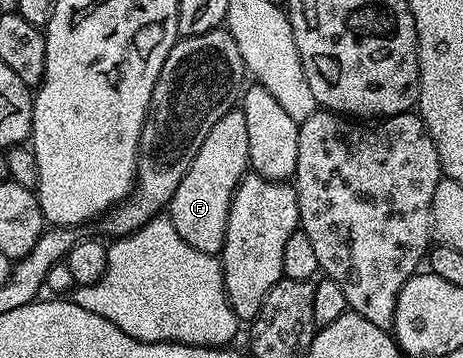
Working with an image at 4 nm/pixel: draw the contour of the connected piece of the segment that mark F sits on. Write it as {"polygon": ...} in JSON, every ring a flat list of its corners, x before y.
{"polygon":[[240,110,227,112,222,118,218,118,218,122,214,122,210,129,210,134,206,134,206,142,198,146,194,162,190,162,182,182,178,182,178,190,174,190,166,209,167,215,174,222,174,230,178,230,178,234,182,234,182,238,190,242,194,250,202,250,211,256,224,251,230,202,236,187,249,171,249,154,246,118]]}

